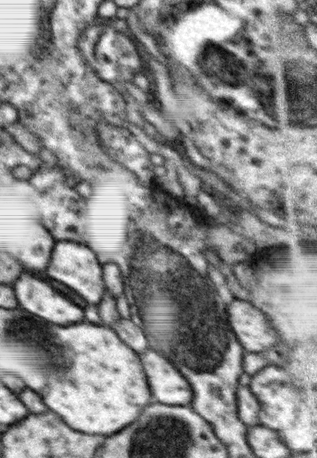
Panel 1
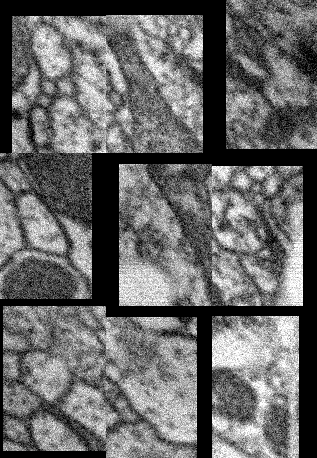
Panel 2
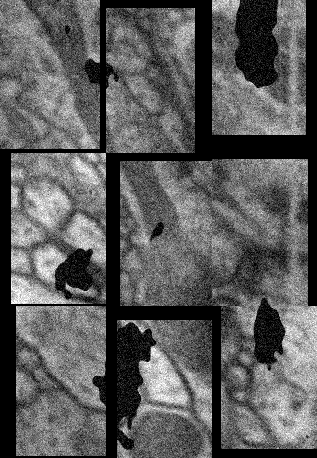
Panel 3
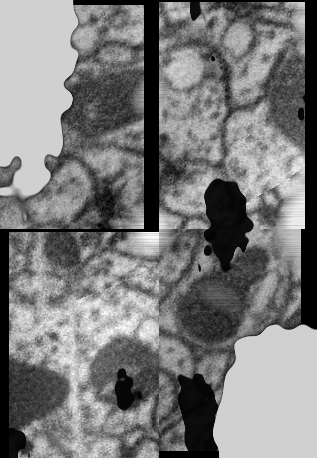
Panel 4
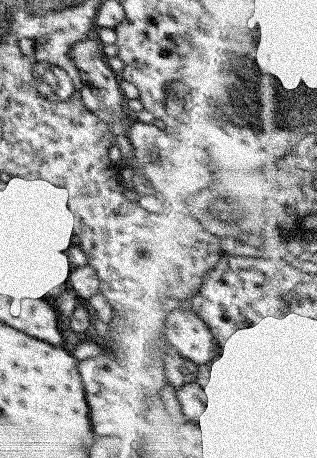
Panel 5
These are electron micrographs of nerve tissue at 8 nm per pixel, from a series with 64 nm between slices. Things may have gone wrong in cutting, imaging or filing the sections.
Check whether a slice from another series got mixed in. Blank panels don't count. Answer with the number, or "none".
4

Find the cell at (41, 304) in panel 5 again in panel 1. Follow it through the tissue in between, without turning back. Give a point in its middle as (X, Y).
(37, 296)

